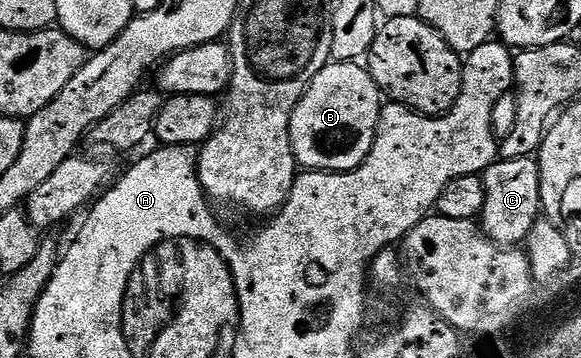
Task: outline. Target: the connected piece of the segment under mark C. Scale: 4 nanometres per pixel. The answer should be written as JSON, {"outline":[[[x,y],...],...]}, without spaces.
{"outline":[[[535,157],[500,158],[484,169],[482,177],[484,210],[478,219],[479,225],[488,239],[499,246],[519,247],[542,214],[539,161]]]}

